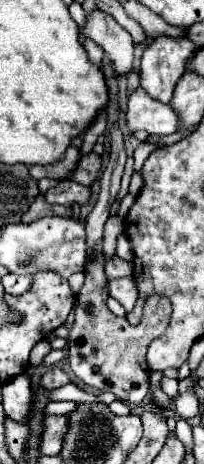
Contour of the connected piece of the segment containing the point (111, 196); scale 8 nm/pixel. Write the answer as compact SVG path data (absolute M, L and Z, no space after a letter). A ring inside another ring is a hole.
M113 127L109 133L111 139L111 153L107 169L101 175L101 189L99 199L93 211L85 219L87 229L87 269L85 269L85 283L75 299L75 321L69 329L67 337L67 357L71 365L71 373L91 389L97 391L111 391L119 401L129 405L139 405L149 395L149 377L151 371L147 367L145 355L147 347L155 337L161 337L171 321L171 301L167 297L154 294L145 303L141 323L131 325L125 317L115 317L107 309L107 277L103 273L103 225L109 217L109 209L117 197L119 183L125 169L125 147L123 135L119 127Z

